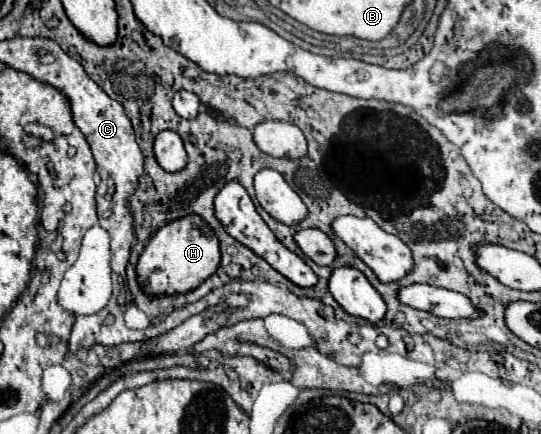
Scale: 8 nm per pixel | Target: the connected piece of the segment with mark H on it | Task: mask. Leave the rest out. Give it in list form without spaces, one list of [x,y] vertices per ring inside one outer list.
[[[184,217],[180,221],[172,221],[172,225],[158,229],[150,243],[144,247],[136,265],[136,275],[138,285],[146,295],[160,297],[194,291],[218,269],[220,265],[218,241],[206,229],[202,231],[198,225],[204,225],[198,221],[198,217]]]

